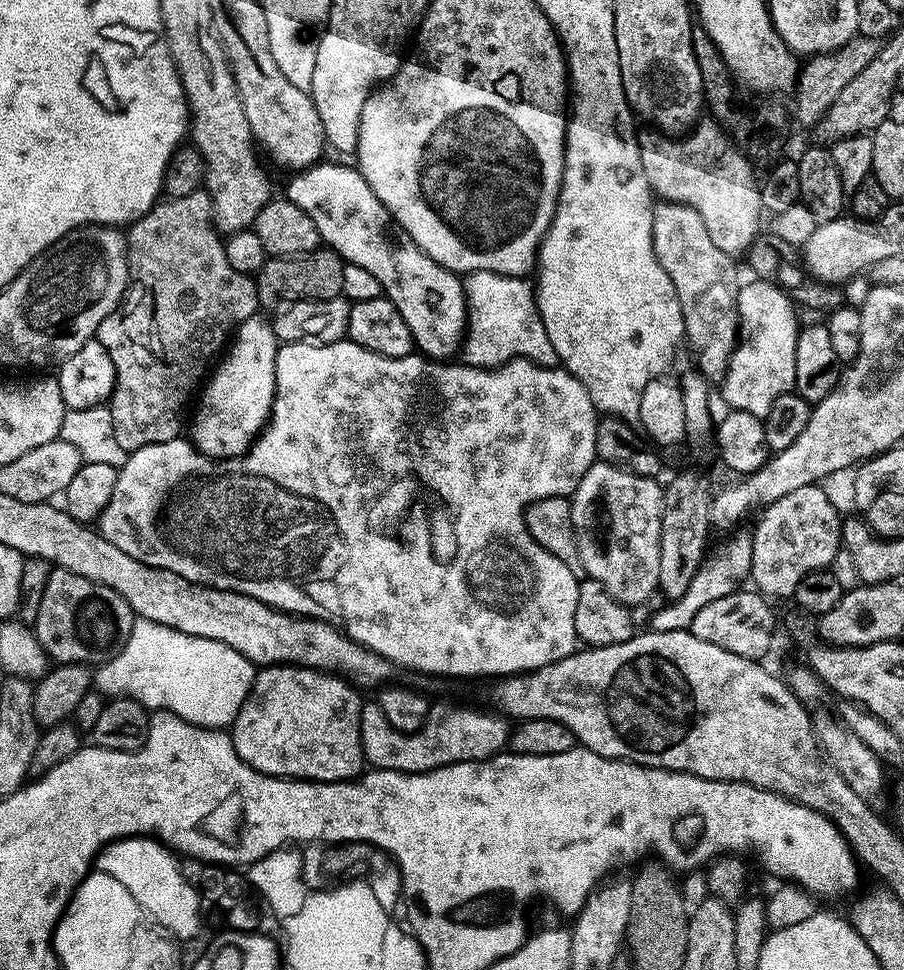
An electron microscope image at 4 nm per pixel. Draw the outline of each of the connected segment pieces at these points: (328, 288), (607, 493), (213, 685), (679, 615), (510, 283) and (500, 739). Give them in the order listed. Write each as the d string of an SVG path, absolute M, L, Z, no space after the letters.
M321 246L304 256L278 256L265 259L259 272L254 276L260 308L276 310L281 306L297 304L299 300L325 300L341 295L344 266L345 261L341 260L340 255L327 246Z
M601 460L585 469L582 480L571 493L571 522L585 575L600 583L612 599L631 608L647 603L659 587L658 571L661 558L661 510L664 491L655 477L642 476L621 465Z
M136 618L133 619L127 640L120 645L115 654L109 656L95 669L94 688L105 698L137 700L143 708L172 712L188 724L194 724L199 728L224 730L236 720L238 710L256 681L257 671L257 665L250 663L246 657L238 654L238 650L222 642L182 634L170 626Z
M747 535L734 536L718 545L713 552L700 565L686 594L679 599L665 603L665 608L657 607L650 617L650 628L653 632L673 632L674 630L688 630L691 620L695 618L703 607L714 601L721 601L724 596L741 587L743 579L746 580L752 571L753 546L752 539Z
M469 272L463 277L464 297L468 307L462 345L463 363L475 368L501 368L511 360L529 360L541 364L543 368L557 367L554 346L550 346L546 326L542 326L542 318L536 310L533 285L526 281L527 279L518 276L503 276L497 272Z
M361 703L360 733L365 761L372 768L433 772L436 768L458 762L488 760L503 753L510 740L509 721L503 715L492 712L479 712L468 704L433 703L428 709L426 722L418 731L399 732L390 726L390 722L386 722L386 714L382 714L379 703Z

